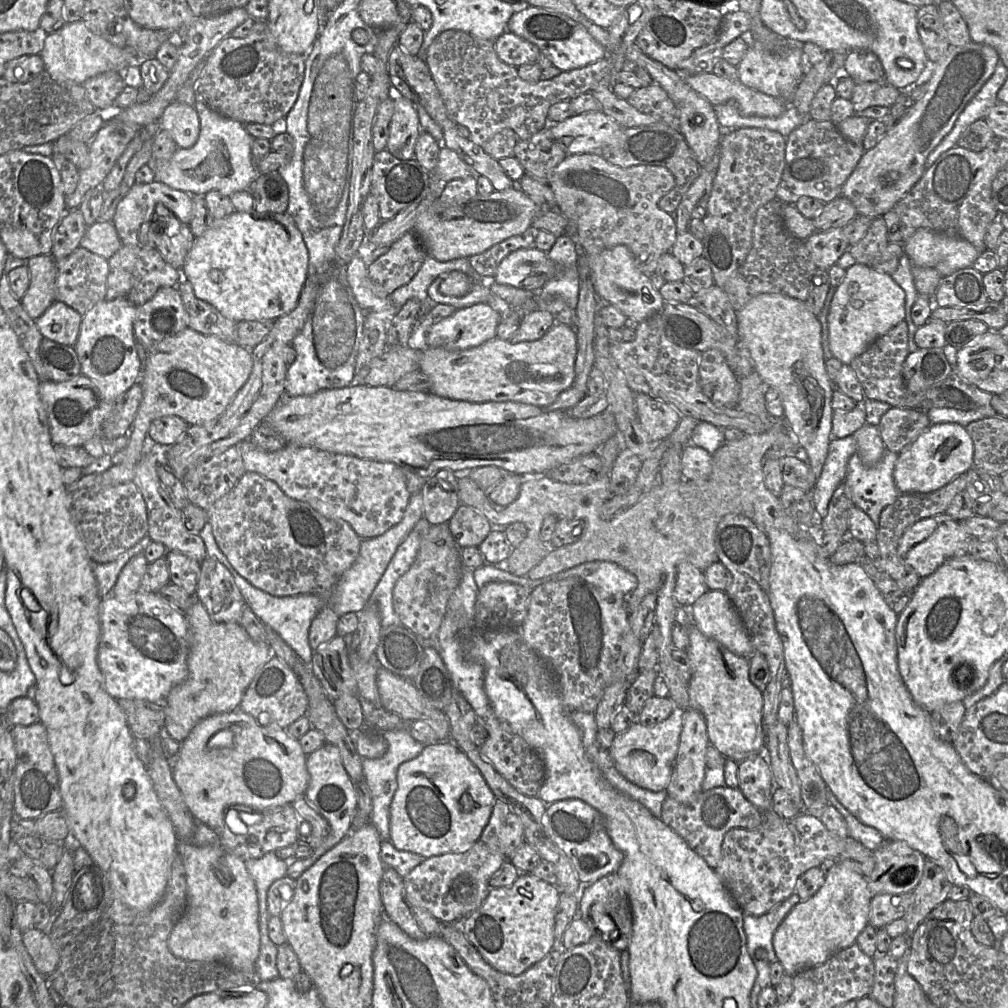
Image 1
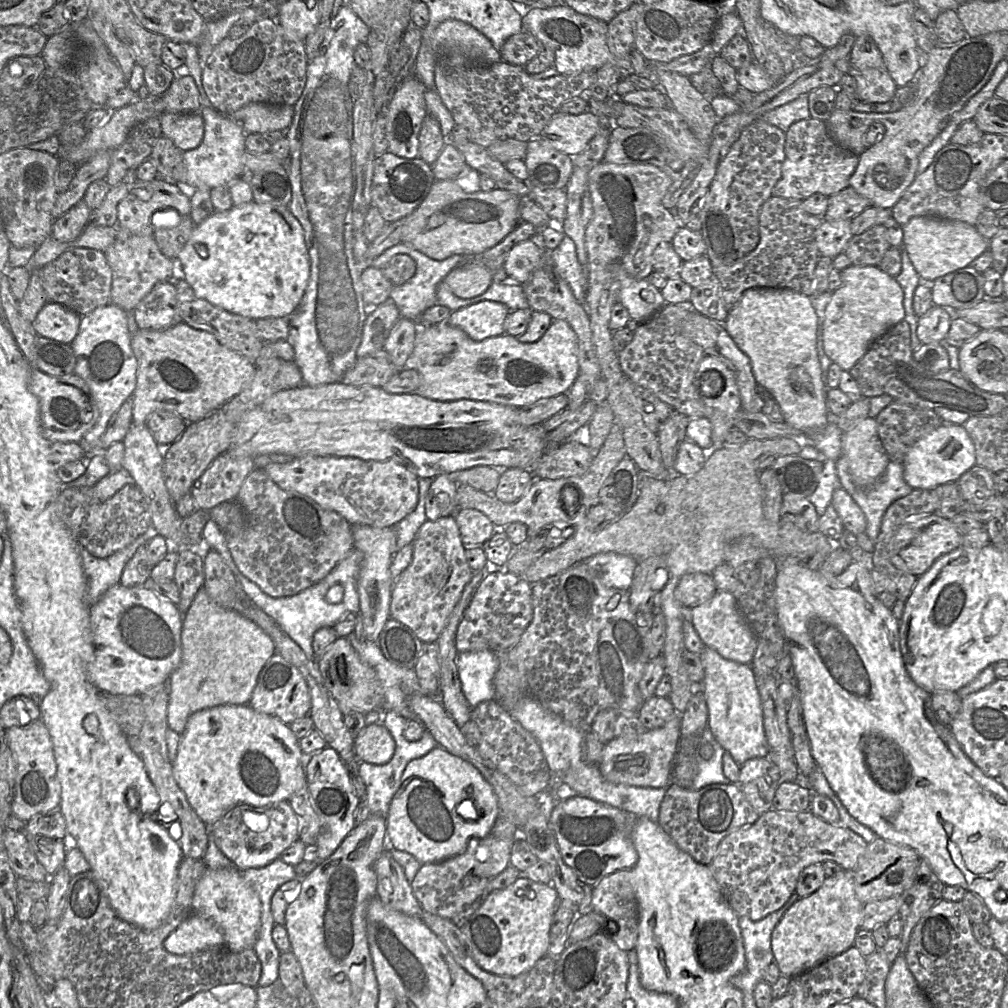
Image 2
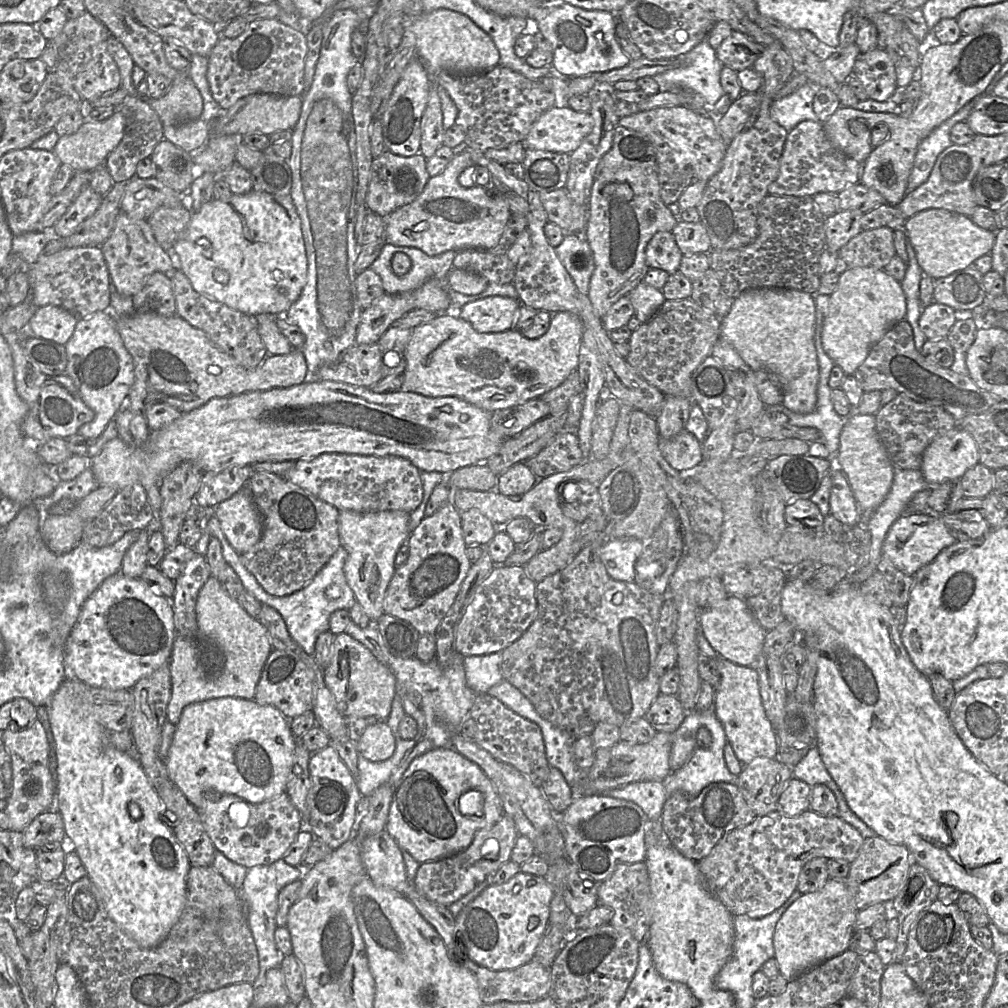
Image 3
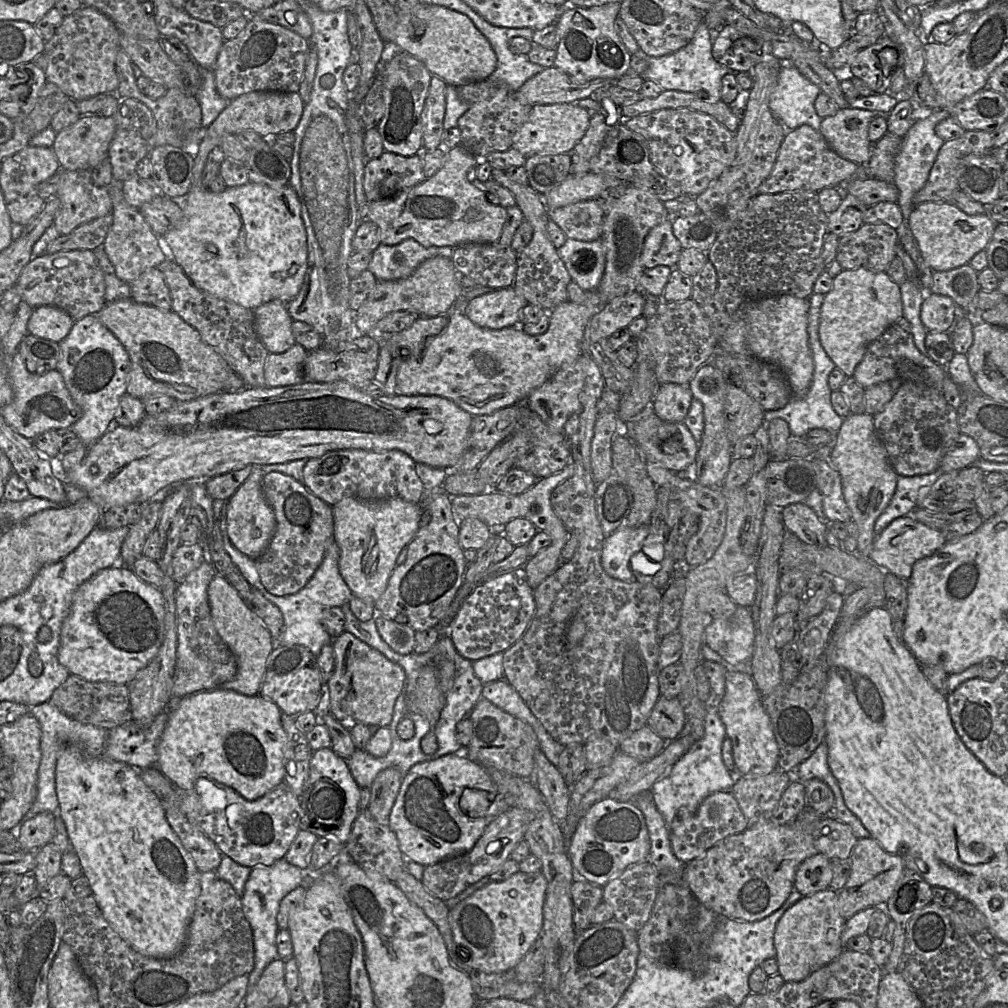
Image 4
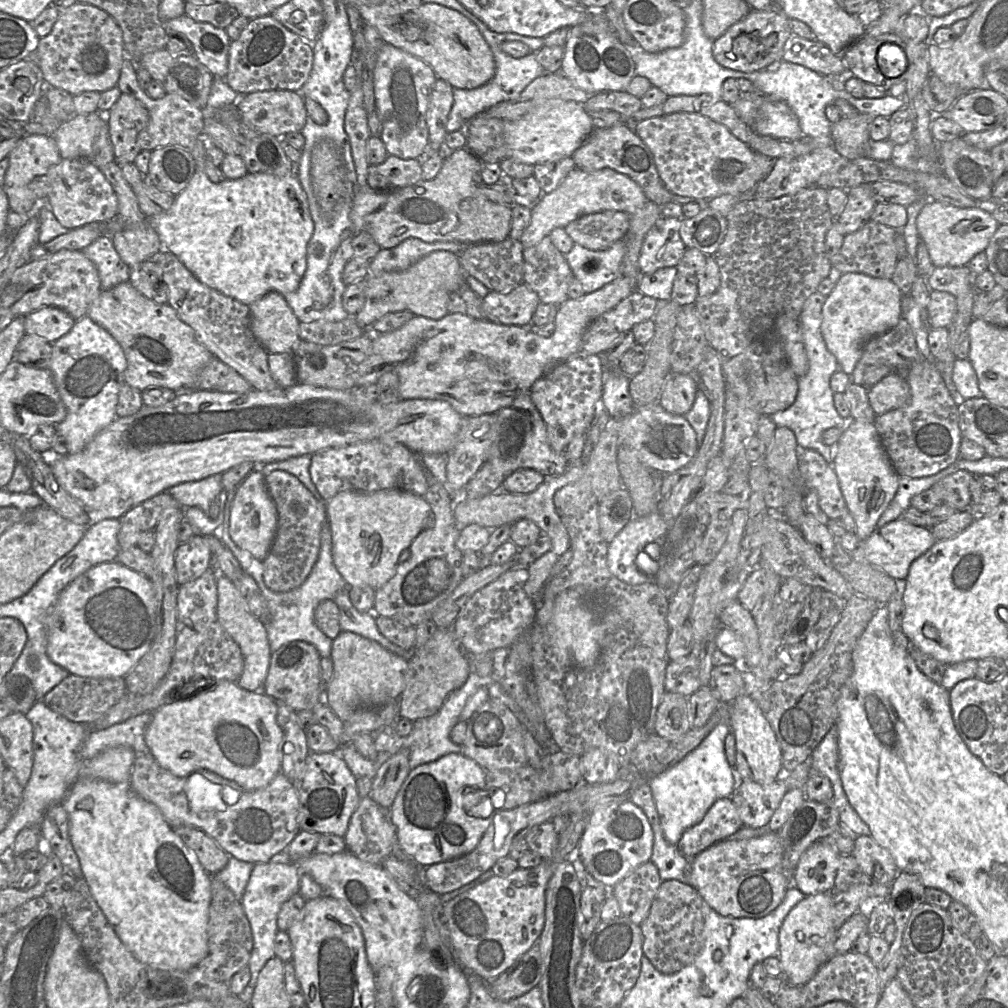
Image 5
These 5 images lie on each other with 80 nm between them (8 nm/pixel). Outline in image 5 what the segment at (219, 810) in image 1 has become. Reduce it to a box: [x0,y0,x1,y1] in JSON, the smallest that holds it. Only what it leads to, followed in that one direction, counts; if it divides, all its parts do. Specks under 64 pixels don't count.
[144,681,284,791]

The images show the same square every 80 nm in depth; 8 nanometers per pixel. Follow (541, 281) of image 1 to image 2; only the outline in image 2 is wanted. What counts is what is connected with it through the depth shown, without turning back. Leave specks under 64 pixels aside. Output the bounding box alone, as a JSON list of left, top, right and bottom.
[503,234,542,284]

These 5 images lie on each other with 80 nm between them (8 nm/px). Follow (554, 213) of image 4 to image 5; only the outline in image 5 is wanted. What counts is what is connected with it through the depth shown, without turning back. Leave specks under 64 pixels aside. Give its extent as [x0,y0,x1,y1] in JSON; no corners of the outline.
[565,210,630,250]

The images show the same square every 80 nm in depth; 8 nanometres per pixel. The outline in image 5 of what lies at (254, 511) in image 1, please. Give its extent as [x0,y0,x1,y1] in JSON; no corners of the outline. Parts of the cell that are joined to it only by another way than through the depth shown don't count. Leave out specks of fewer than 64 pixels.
[263,470,327,593]

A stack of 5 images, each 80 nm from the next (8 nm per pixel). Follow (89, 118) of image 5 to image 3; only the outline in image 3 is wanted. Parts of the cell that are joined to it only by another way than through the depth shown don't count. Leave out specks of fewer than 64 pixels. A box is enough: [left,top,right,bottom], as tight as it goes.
[53,109,126,172]

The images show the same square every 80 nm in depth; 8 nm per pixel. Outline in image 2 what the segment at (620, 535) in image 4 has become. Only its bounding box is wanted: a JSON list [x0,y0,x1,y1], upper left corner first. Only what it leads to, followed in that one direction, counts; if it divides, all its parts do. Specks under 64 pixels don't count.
[584,552,636,590]

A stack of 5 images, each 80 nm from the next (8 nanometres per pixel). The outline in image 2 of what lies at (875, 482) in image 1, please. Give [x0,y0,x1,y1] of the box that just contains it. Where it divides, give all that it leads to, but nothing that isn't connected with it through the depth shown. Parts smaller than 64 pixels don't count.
[836,455,913,543]

